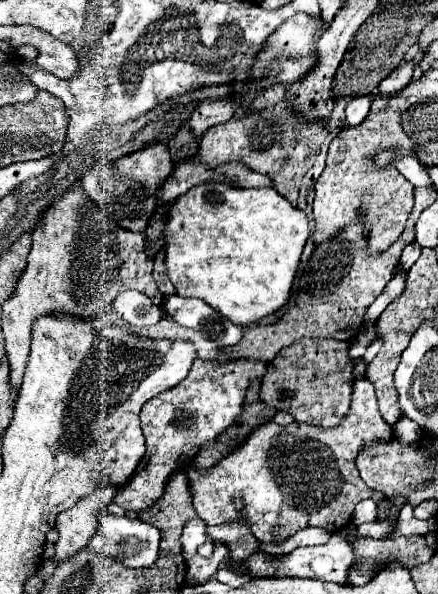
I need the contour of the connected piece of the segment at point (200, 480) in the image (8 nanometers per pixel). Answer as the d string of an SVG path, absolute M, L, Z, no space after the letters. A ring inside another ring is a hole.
M356 378L356 380L354 380L354 394L352 394L350 412L348 412L348 416L344 416L344 420L342 420L338 426L334 426L334 428L320 428L320 426L298 424L298 422L292 422L292 424L288 424L288 426L278 426L278 424L274 424L274 422L266 422L266 424L258 426L258 428L246 438L246 442L244 442L236 452L232 452L230 456L226 456L224 460L220 460L220 462L216 464L216 468L208 470L206 474L196 474L196 472L190 468L188 474L192 474L192 478L190 478L190 488L192 488L192 496L194 496L194 508L196 508L198 516L200 516L202 520L206 520L208 526L212 526L212 524L224 524L226 520L234 520L234 518L238 518L238 516L250 520L250 530L252 530L252 534L254 534L260 542L274 542L274 540L276 540L276 536L272 536L272 528L274 528L274 526L280 528L278 540L282 540L282 542L288 540L290 536L294 536L298 530L308 528L308 526L314 526L314 528L326 528L326 530L332 532L332 534L334 534L334 532L340 532L344 526L350 524L356 504L362 502L362 500L372 498L372 490L362 482L362 478L360 478L360 474L358 474L358 468L356 468L356 464L354 464L354 462L356 462L356 456L360 454L360 450L362 450L366 444L372 444L372 442L388 442L388 440L390 440L390 424L386 424L386 422L382 420L380 412L378 412L374 386L372 386L366 378ZM234 498L240 498L240 500L242 500L242 504L244 504L242 510L236 510L236 506L234 506Z

